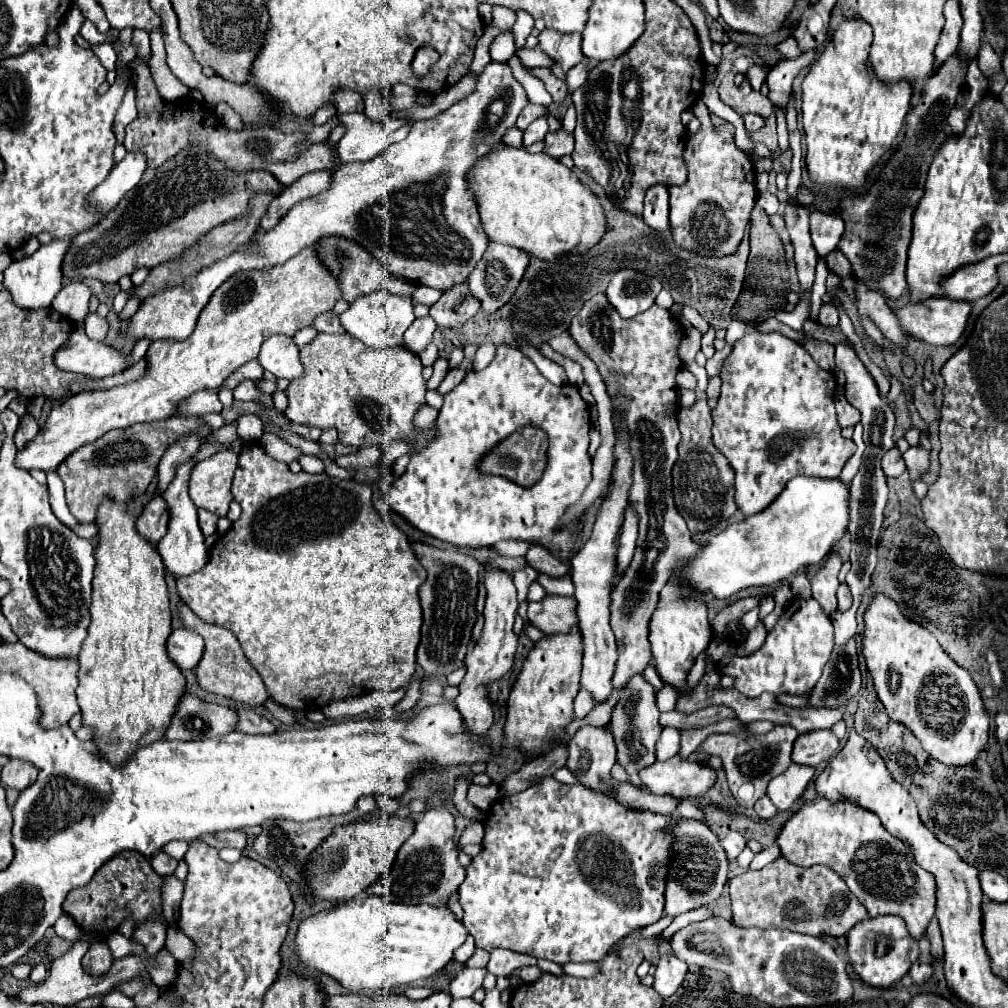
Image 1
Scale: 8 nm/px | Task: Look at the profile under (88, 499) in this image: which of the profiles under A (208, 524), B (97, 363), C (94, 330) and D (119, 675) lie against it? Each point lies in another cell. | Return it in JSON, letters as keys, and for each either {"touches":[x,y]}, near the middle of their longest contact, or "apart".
{"A":"apart","B":"apart","C":"apart","D":{"touches":[112,500]}}

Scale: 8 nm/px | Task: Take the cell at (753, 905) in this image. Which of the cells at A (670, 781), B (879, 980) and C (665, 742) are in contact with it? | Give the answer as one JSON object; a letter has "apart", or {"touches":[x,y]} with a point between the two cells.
{"A":"apart","B":{"touches":[856,925]},"C":"apart"}

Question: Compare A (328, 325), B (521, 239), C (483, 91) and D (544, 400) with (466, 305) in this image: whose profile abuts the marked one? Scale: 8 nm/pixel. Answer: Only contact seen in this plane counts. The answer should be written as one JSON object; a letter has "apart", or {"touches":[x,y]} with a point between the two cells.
{"A":"apart","B":"apart","C":{"touches":[453,286]},"D":"apart"}

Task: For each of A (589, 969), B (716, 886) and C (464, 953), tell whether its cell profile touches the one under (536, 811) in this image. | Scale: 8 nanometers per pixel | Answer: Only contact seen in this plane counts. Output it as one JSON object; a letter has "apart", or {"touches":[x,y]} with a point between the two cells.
{"A":{"touches":[580,961]},"B":{"touches":[668,866]},"C":{"touches":[473,940]}}

